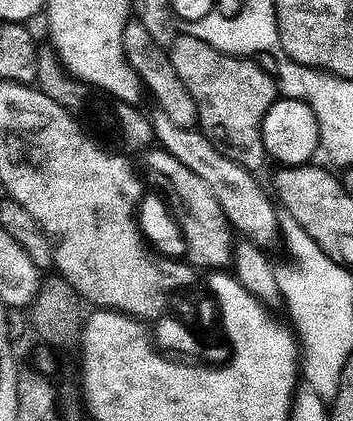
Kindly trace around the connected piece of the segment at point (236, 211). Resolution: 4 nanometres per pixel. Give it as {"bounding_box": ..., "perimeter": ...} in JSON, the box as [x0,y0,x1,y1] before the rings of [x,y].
{"bounding_box":[151,110,281,249],"perimeter":[[[156,110],[154,114],[151,117],[151,124],[158,146],[209,185],[232,228],[238,234],[240,232],[240,236],[254,242],[262,249],[269,249],[275,241],[277,243],[281,237],[281,217],[274,200],[269,199],[262,185],[257,181],[258,176],[237,165],[231,158],[225,157],[201,131],[178,128],[161,110]]]}

